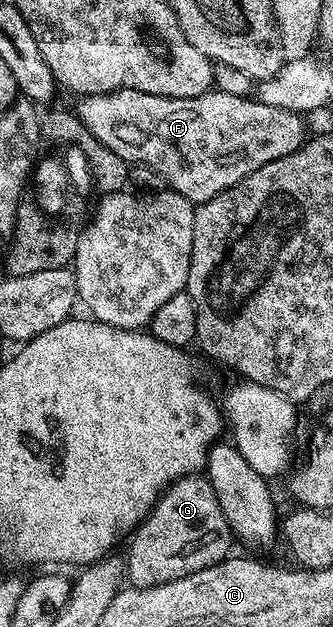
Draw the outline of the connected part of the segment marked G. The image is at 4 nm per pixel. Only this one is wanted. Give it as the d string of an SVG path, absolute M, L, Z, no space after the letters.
M192 475L177 479L163 492L130 541L131 550L125 554L125 573L132 586L144 589L221 563L232 552L233 534L206 476Z

